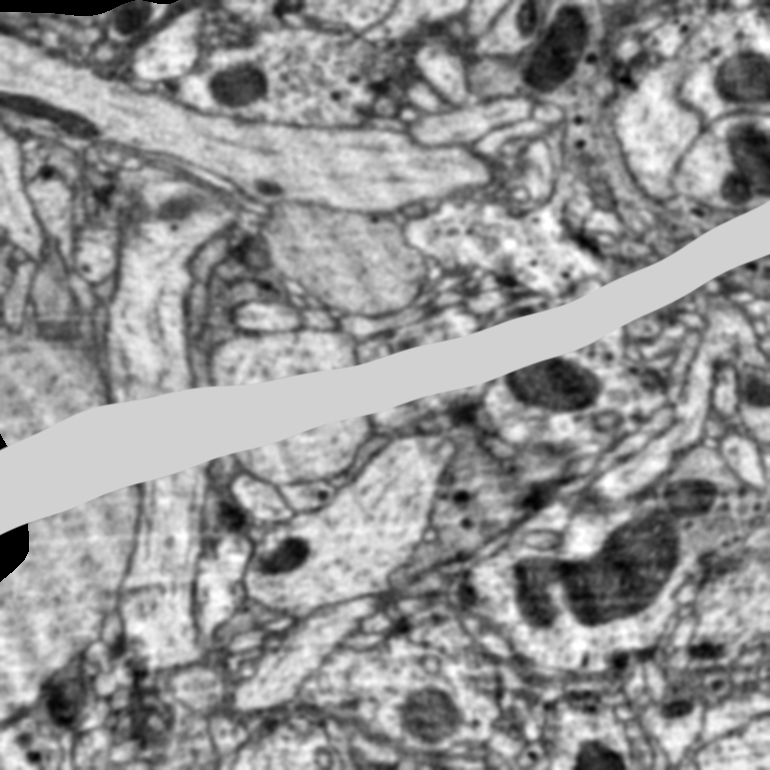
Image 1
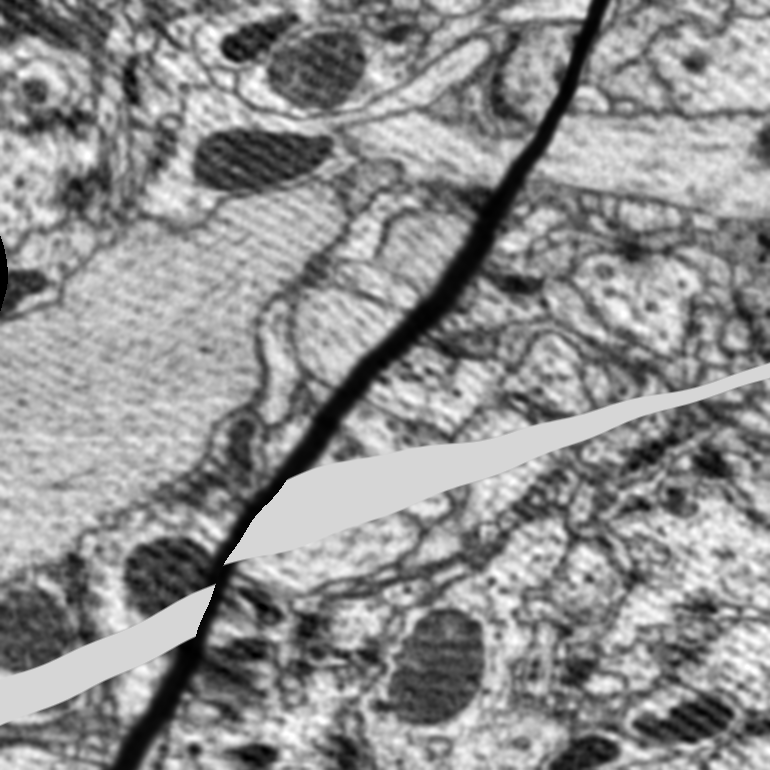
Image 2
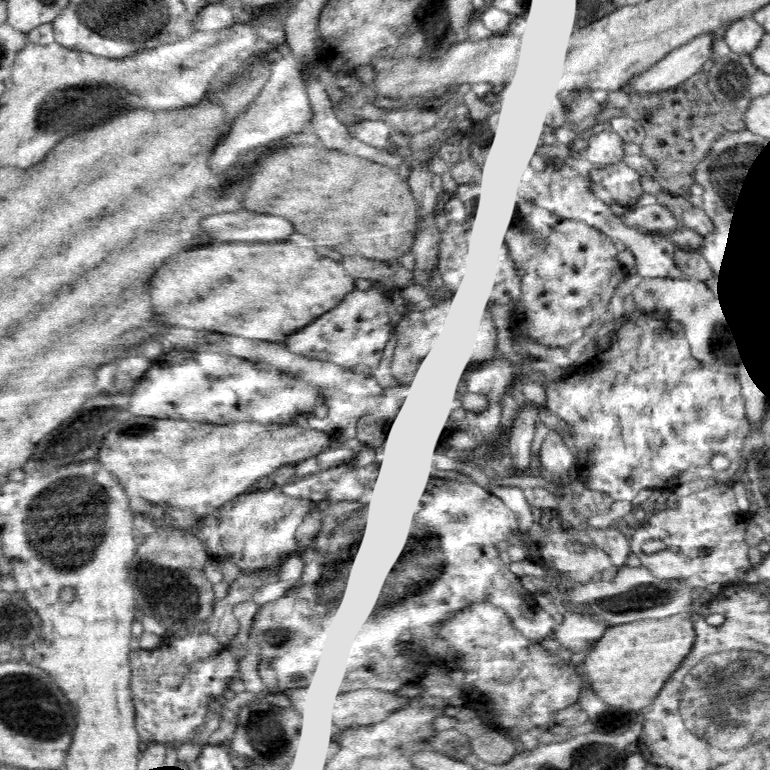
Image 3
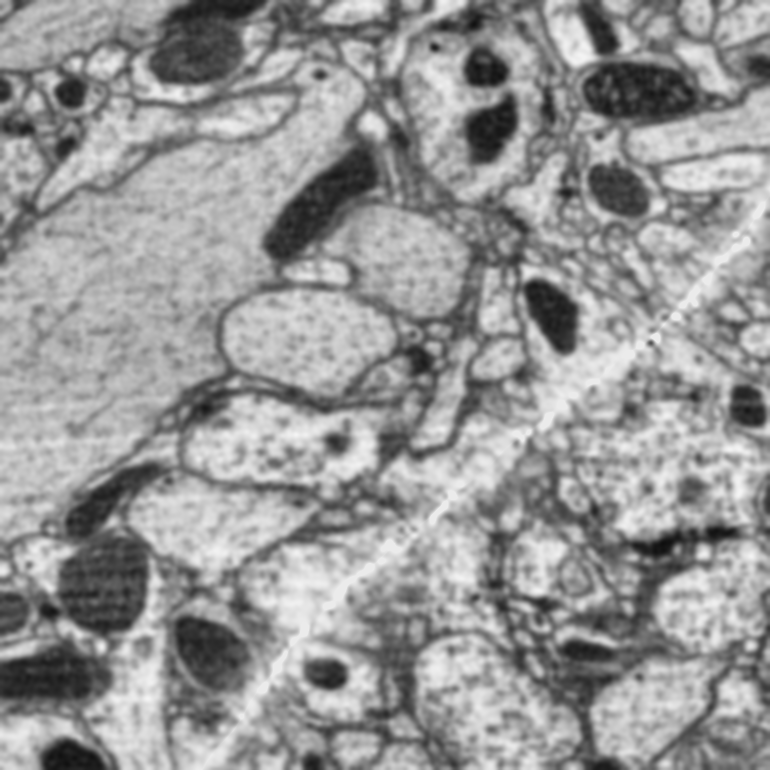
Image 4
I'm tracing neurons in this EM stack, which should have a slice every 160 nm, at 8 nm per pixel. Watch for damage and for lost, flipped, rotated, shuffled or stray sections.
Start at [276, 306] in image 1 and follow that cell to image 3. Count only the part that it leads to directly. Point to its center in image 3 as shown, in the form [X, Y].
[245, 225]

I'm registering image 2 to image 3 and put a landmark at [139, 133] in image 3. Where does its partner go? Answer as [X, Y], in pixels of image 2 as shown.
[301, 181]

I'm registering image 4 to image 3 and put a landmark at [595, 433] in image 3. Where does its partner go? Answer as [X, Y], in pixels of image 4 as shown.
[616, 477]

